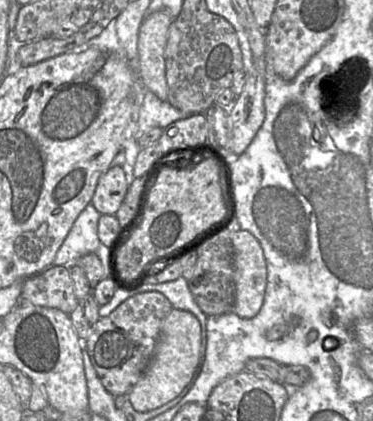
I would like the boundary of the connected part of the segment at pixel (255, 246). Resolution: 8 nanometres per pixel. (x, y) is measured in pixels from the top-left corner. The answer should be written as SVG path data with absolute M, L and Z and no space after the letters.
M248 231L232 232L235 299L232 312L253 318L260 311L267 284L267 267L259 241Z

